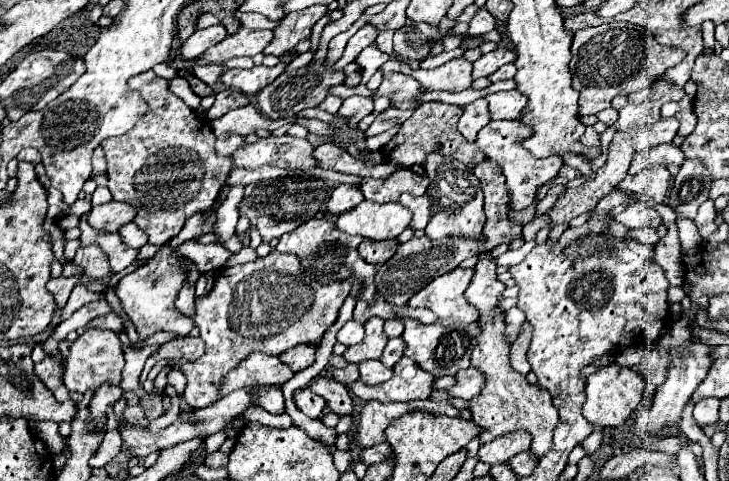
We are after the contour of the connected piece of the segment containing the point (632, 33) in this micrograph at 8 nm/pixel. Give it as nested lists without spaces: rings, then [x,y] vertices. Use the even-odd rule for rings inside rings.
[[[623,21],[577,31],[573,37],[571,53],[573,57],[569,67],[573,75],[573,87],[581,93],[579,115],[597,115],[599,111],[611,107],[613,97],[629,95],[637,89],[649,87],[669,67],[675,67],[685,57],[683,49],[663,47],[655,43],[651,31]]]

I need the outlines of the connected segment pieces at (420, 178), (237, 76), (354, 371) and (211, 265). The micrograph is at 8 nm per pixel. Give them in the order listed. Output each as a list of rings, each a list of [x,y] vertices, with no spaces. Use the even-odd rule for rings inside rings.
[[[401,169],[393,173],[387,179],[369,179],[365,177],[361,183],[361,191],[365,199],[375,201],[375,203],[393,203],[399,201],[403,193],[411,195],[425,195],[429,185],[429,179],[425,175],[415,175],[409,169]]]
[[[279,63],[275,67],[265,67],[265,65],[259,65],[259,67],[253,67],[253,69],[229,69],[225,71],[219,79],[225,87],[233,89],[233,91],[241,91],[245,95],[255,95],[259,93],[267,83],[275,81],[283,71],[285,71],[287,63]]]
[[[347,365],[343,369],[335,369],[333,371],[333,379],[347,385],[347,383],[353,383],[359,379],[359,367],[357,365]]]
[[[187,241],[177,248],[177,252],[189,257],[197,265],[199,273],[221,269],[225,265],[225,261],[231,257],[231,253],[221,243],[203,245],[197,241]]]

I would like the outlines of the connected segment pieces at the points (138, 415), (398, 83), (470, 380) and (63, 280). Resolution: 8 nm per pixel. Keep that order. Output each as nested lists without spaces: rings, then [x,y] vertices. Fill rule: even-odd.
[[[135,405],[135,407],[125,407],[123,409],[123,421],[127,425],[135,425],[135,427],[147,427],[147,421],[145,421],[145,415],[143,415],[143,407]]]
[[[386,73],[383,75],[381,87],[377,89],[375,97],[389,97],[393,103],[397,103],[399,109],[413,109],[417,103],[413,97],[421,91],[419,83],[411,75],[403,73]]]
[[[469,367],[467,371],[459,371],[459,375],[455,375],[455,379],[457,379],[457,383],[455,383],[455,387],[449,389],[449,393],[453,397],[461,397],[465,401],[471,401],[473,397],[478,396],[485,384],[483,373],[475,371],[475,367]]]
[[[73,275],[73,277],[59,277],[59,279],[49,279],[47,283],[47,291],[55,297],[55,303],[57,303],[57,309],[63,309],[73,287],[79,283],[79,277]]]

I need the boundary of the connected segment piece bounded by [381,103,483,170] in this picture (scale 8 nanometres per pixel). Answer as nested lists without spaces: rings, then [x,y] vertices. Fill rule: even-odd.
[[[423,103],[415,109],[413,117],[409,117],[399,133],[381,149],[385,161],[391,163],[399,163],[403,167],[411,167],[415,163],[423,163],[423,159],[431,153],[431,151],[439,151],[439,153],[451,154],[467,165],[468,169],[473,169],[483,158],[478,158],[476,145],[470,145],[469,142],[463,141],[462,135],[457,131],[455,123],[459,121],[463,113],[463,109],[458,105],[449,105],[445,103]]]

